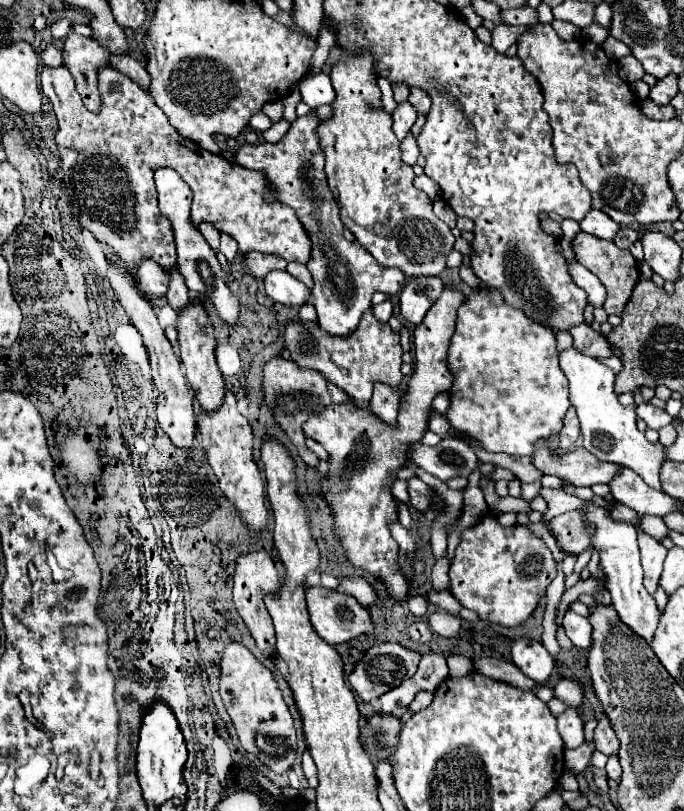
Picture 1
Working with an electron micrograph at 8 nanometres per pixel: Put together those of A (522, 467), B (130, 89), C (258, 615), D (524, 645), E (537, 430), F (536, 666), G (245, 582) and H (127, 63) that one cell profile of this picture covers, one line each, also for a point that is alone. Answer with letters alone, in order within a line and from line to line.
A
B
C G
D F
E
H

